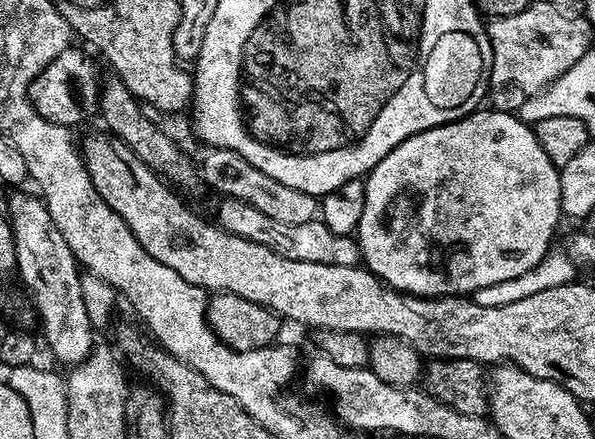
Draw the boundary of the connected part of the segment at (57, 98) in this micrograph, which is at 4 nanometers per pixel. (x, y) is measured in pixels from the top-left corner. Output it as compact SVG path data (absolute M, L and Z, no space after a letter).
M78 46L66 47L58 57L53 57L29 87L27 96L31 104L45 121L53 121L62 127L78 128L82 119L96 118L99 110L99 92L101 90L101 74L95 63L87 55L82 55Z

